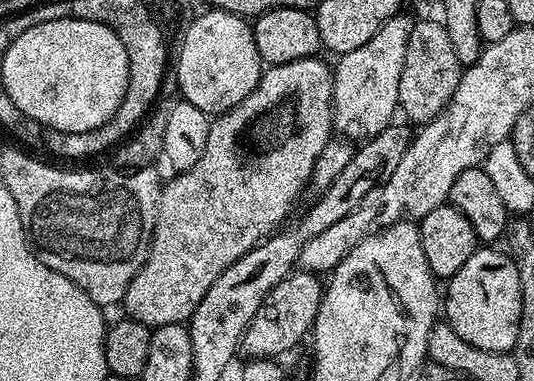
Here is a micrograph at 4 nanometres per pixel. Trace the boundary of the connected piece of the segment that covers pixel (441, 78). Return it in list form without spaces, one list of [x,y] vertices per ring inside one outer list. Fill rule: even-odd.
[[[425,18],[414,21],[411,36],[407,36],[407,56],[403,59],[403,73],[399,76],[400,113],[410,118],[410,123],[424,124],[430,122],[455,96],[455,88],[459,88],[463,67],[455,56],[454,45],[448,36],[447,28],[441,20],[432,22]]]

